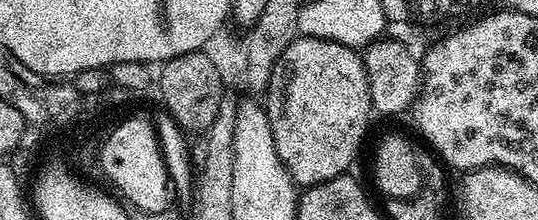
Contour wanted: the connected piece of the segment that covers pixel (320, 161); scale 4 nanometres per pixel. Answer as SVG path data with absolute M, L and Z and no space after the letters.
M299 36L281 54L277 66L273 66L271 82L265 93L265 107L277 154L296 185L320 184L344 175L359 156L359 147L367 136L367 123L373 112L362 55L356 49L332 40Z

